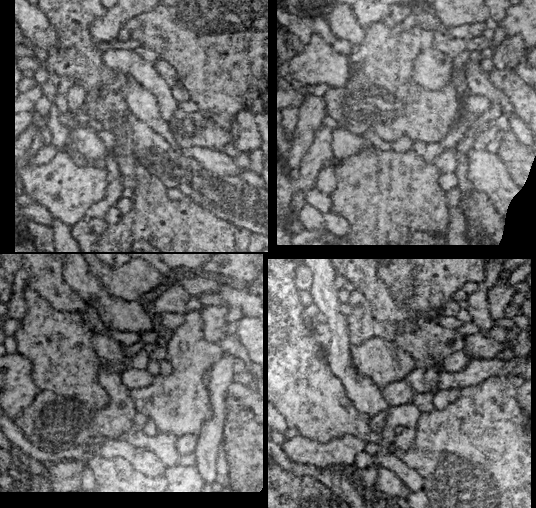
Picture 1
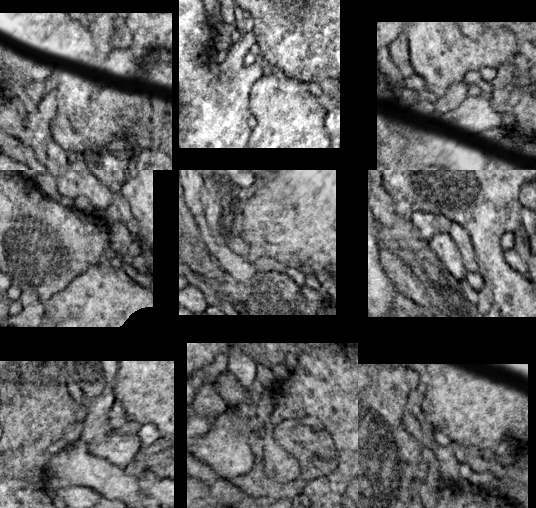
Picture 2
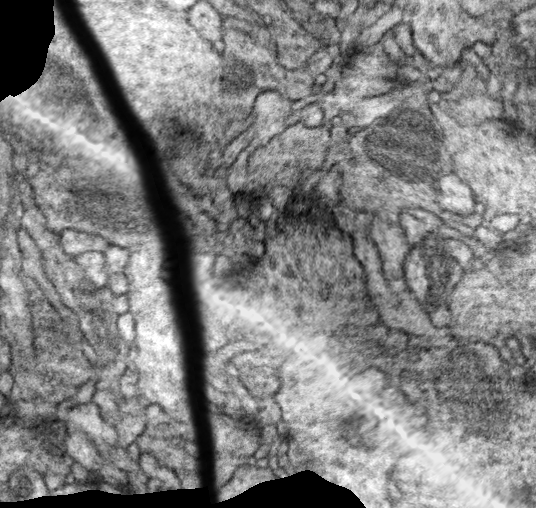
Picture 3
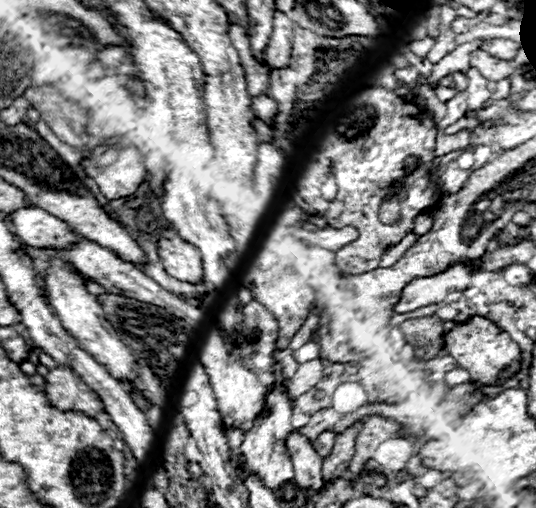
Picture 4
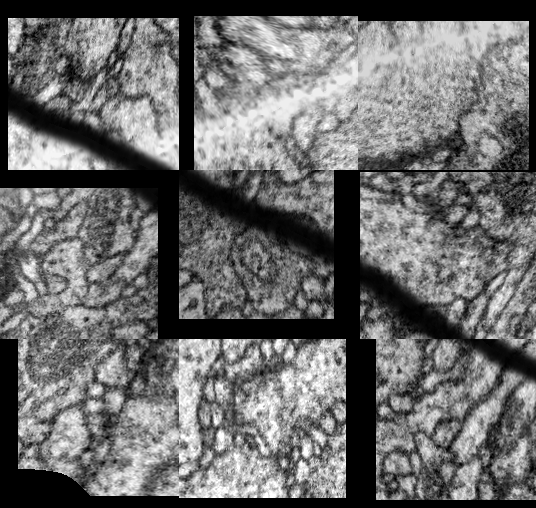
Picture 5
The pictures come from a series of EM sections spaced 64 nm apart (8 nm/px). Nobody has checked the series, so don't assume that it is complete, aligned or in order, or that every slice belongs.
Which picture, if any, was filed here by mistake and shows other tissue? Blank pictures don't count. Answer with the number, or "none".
4

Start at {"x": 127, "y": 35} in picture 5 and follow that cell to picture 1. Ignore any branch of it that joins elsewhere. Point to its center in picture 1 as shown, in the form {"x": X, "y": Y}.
{"x": 185, "y": 445}

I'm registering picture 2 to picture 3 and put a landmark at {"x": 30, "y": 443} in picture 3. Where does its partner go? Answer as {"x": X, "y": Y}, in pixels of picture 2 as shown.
{"x": 20, "y": 494}

